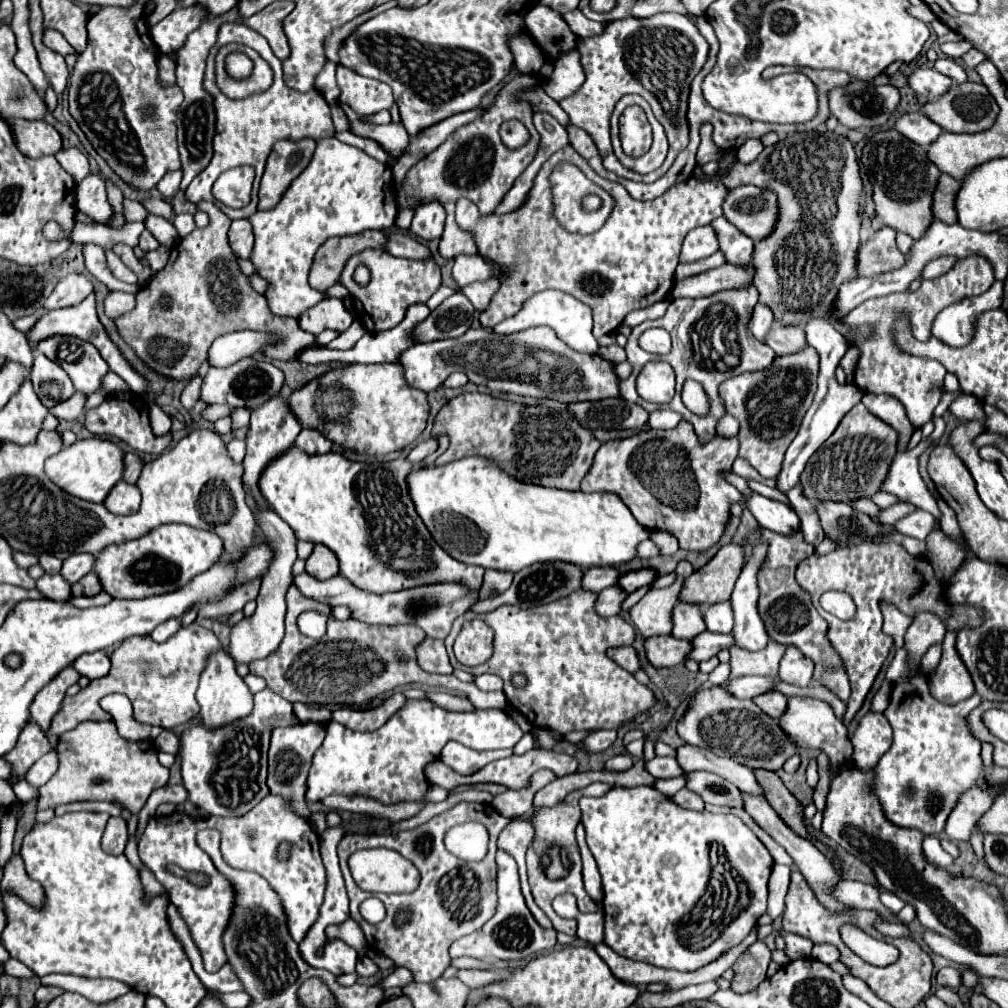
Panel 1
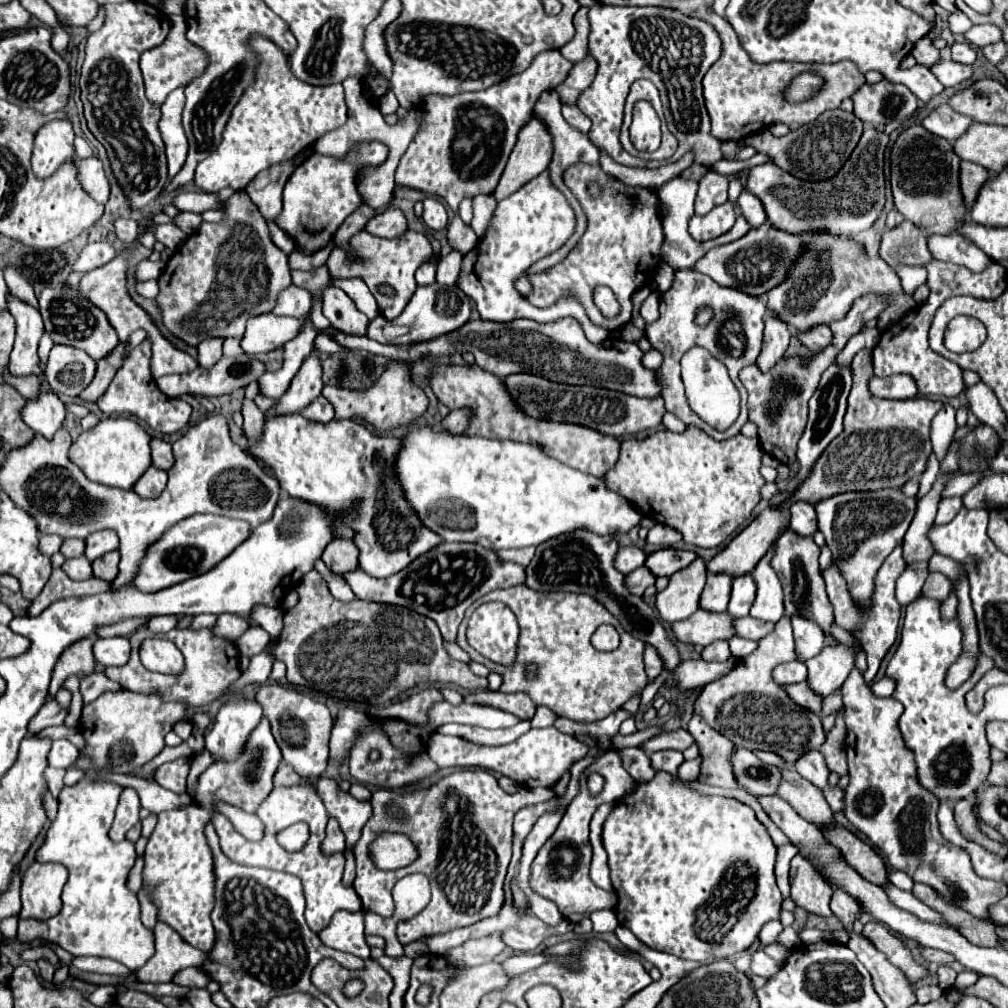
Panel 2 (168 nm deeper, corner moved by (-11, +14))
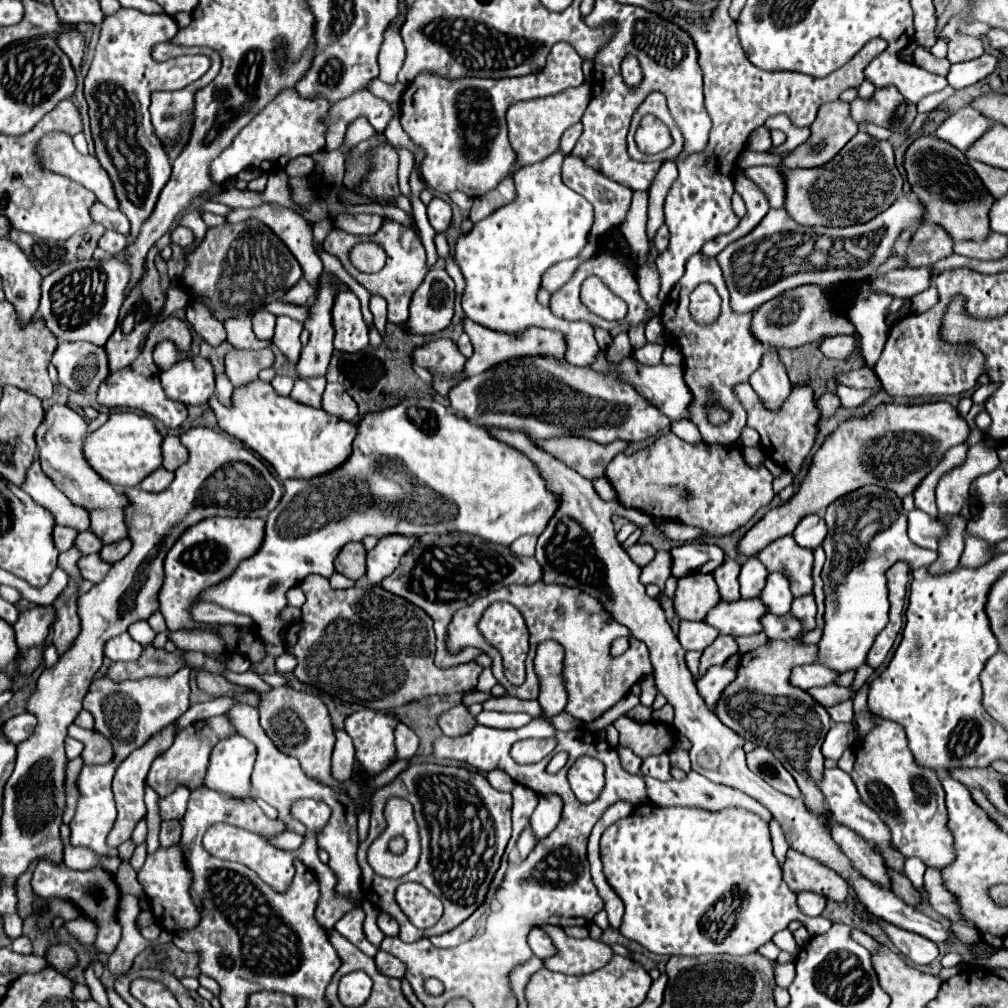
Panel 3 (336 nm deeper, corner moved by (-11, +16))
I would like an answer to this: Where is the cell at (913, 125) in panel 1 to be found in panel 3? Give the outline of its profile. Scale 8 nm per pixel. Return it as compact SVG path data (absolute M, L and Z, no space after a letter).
M968 106L968 108L962 108L962 112L956 112L954 116L950 116L950 120L944 120L936 136L942 138L944 142L950 142L958 150L966 152L994 124L996 124L994 120L982 116L978 110Z

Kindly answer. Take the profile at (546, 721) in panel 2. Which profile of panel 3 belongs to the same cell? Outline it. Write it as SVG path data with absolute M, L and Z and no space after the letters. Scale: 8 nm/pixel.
M548 640L538 646L534 658L534 672L542 682L538 702L546 716L562 712L568 704L568 694L562 678L562 664L564 664L564 648L558 642Z

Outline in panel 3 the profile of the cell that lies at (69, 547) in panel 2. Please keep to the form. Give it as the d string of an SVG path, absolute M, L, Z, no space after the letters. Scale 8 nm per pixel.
M84 530L84 532L80 532L78 538L76 538L76 546L78 546L84 554L94 554L94 552L100 552L100 550L102 550L104 542L102 542L98 536L94 536L92 530Z

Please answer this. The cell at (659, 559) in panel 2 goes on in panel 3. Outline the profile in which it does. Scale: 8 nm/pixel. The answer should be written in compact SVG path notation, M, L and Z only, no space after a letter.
M690 542L672 548L672 576L682 578L686 574L708 574L724 562L724 552L716 544Z

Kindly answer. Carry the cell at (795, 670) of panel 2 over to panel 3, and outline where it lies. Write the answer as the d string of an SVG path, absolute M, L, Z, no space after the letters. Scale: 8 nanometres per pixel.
M808 664L808 666L798 666L792 672L792 684L798 684L802 690L818 688L818 686L828 686L834 684L838 678L838 672L832 668L826 668L822 664Z

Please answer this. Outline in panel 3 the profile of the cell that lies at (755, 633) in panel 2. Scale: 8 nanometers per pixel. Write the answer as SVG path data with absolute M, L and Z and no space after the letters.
M786 612L782 616L766 614L762 618L764 632L770 640L794 640L802 636L802 622L792 616L792 612Z

